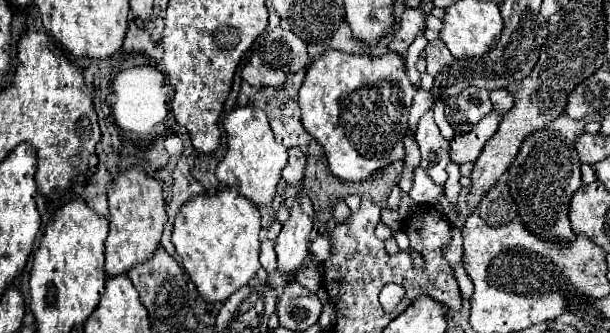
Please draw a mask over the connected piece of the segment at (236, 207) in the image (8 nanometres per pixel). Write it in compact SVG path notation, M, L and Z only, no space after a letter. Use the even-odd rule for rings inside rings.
M234 187L216 191L212 195L204 193L190 197L174 219L172 243L200 295L208 303L226 301L240 287L248 285L248 281L260 269L260 211Z

